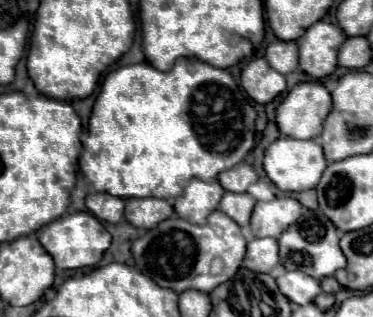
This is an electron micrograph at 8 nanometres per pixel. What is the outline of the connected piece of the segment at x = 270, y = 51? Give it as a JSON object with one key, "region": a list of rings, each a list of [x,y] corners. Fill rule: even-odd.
{"region":[[[276,40],[266,48],[266,60],[280,74],[294,72],[300,66],[300,62],[298,62],[298,44]]]}

